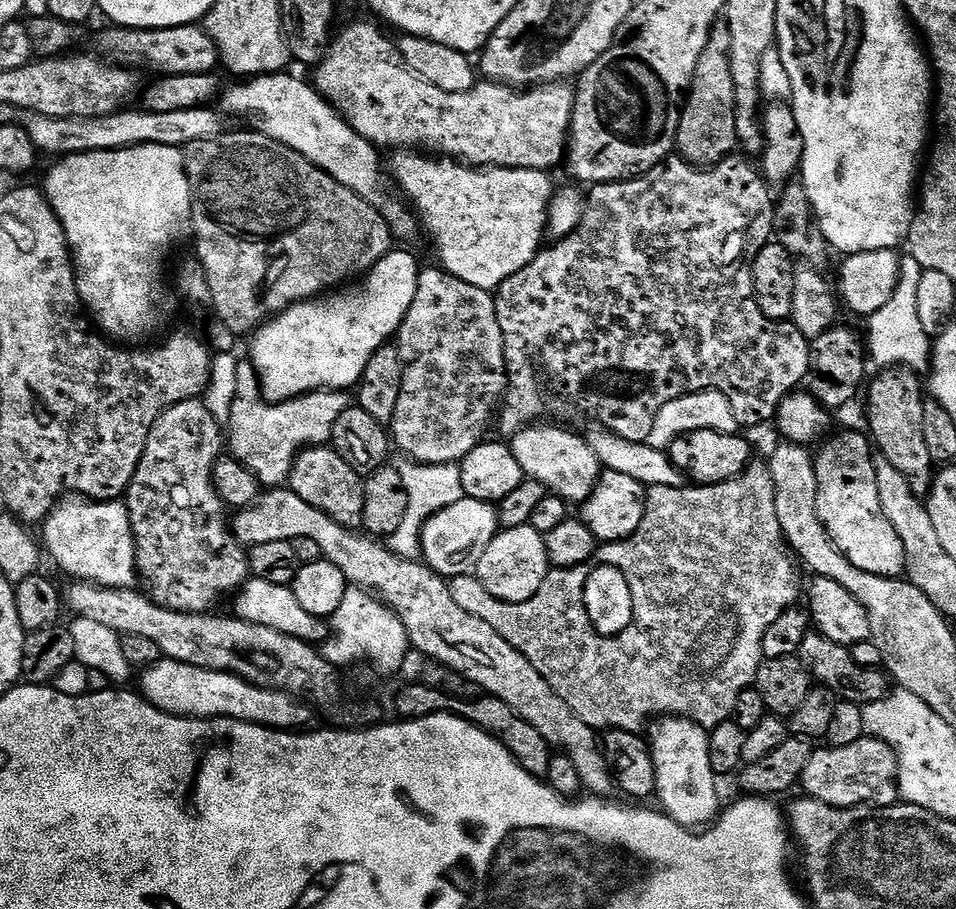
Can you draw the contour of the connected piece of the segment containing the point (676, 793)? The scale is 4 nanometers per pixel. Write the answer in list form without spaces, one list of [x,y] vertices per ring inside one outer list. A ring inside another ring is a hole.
[[[664,718],[656,733],[650,736],[650,747],[656,767],[656,796],[659,807],[683,828],[703,829],[712,823],[721,811],[720,792],[716,789],[718,777],[710,766],[709,733],[692,720]]]

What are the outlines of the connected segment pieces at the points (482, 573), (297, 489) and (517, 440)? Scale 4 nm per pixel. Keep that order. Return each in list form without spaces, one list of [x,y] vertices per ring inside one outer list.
[[[531,523],[513,528],[505,528],[496,533],[496,537],[486,546],[482,553],[482,562],[478,562],[475,575],[502,602],[517,604],[526,602],[542,590],[542,582],[546,582],[550,565],[546,554],[544,533],[534,530]]]
[[[313,446],[305,448],[297,456],[292,473],[288,475],[287,487],[292,489],[298,498],[310,502],[314,510],[330,514],[334,522],[353,530],[364,528],[364,482],[365,477],[346,462],[331,446]]]
[[[537,422],[511,437],[510,447],[525,477],[542,482],[551,493],[580,506],[590,498],[602,471],[599,458],[583,435],[575,436],[564,428],[551,428],[548,422]]]

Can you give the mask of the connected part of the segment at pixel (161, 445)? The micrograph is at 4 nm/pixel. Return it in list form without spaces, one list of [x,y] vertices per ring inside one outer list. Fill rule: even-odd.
[[[201,399],[175,404],[161,414],[151,427],[142,461],[130,482],[126,503],[130,514],[130,526],[136,537],[138,568],[148,579],[147,595],[166,610],[211,613],[223,596],[231,597],[250,579],[248,552],[245,545],[236,540],[229,513],[216,489],[212,471],[216,460],[223,453],[222,424],[214,418]]]

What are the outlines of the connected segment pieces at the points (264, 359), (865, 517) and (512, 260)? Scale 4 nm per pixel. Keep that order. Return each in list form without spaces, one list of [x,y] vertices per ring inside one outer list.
[[[393,250],[373,266],[362,282],[341,287],[327,298],[304,300],[261,324],[251,337],[253,340],[250,363],[256,368],[260,379],[260,392],[264,398],[272,404],[281,404],[308,392],[355,389],[363,380],[376,352],[399,333],[410,310],[410,304],[414,302],[414,294],[418,294],[421,271],[422,264],[410,253]]]
[[[844,432],[815,457],[818,518],[822,518],[837,550],[858,570],[900,578],[905,575],[902,540],[883,513],[875,478],[874,448],[869,437],[865,433],[864,436],[860,432]]]
[[[400,150],[395,153],[396,156],[392,160],[392,168],[390,164],[390,176],[400,183],[400,188],[405,192],[407,203],[414,209],[415,215],[418,217],[419,223],[429,232],[430,235],[436,236],[436,244],[440,247],[440,260],[445,272],[454,274],[458,278],[462,278],[462,282],[470,282],[470,286],[478,286],[482,290],[492,292],[499,288],[502,282],[506,282],[506,278],[510,278],[514,274],[518,274],[518,270],[522,270],[528,263],[535,258],[536,253],[541,251],[542,245],[545,243],[546,229],[548,226],[548,207],[552,205],[554,195],[554,187],[552,188],[551,175],[548,172],[539,172],[533,168],[486,168],[483,166],[469,166],[464,162],[457,162],[452,158],[437,158],[432,154],[421,154],[416,150]]]

